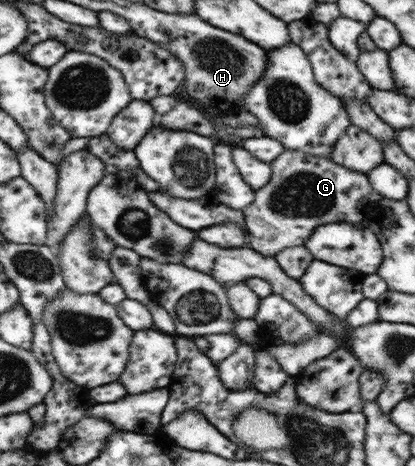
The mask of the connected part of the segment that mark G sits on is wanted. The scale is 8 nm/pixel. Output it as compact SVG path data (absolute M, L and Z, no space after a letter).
M297 150L285 152L270 163L270 180L255 191L254 200L242 212L249 237L245 247L258 251L265 257L275 257L282 249L303 246L314 235L316 227L327 223L359 223L365 221L365 209L382 198L368 182L368 174L347 169L327 157L309 156Z

